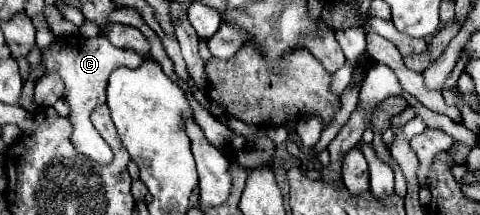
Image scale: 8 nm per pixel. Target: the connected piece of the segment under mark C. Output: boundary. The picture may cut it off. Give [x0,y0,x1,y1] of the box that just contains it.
[28,35,146,165]

